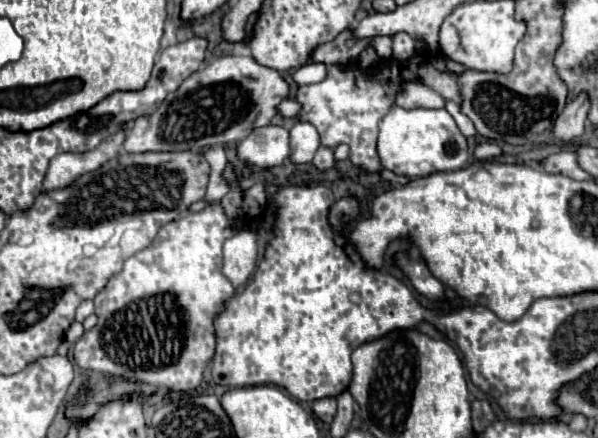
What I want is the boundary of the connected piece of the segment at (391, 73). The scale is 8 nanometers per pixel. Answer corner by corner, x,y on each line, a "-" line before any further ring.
416,55
406,63
390,61
386,67
376,67
372,71
362,71
354,65
332,65
324,81
302,85
298,89
296,99
302,103
302,111
298,117
302,121
310,121
318,129
322,145
336,147
338,143
348,143
352,149
352,163
364,167
366,171
378,173
382,169
377,151
378,123
382,115
388,113
390,105
394,105
394,97
402,81
422,81
424,85
438,91
444,99
452,99
454,103
458,103
458,85
454,81
454,75
434,69
424,57

